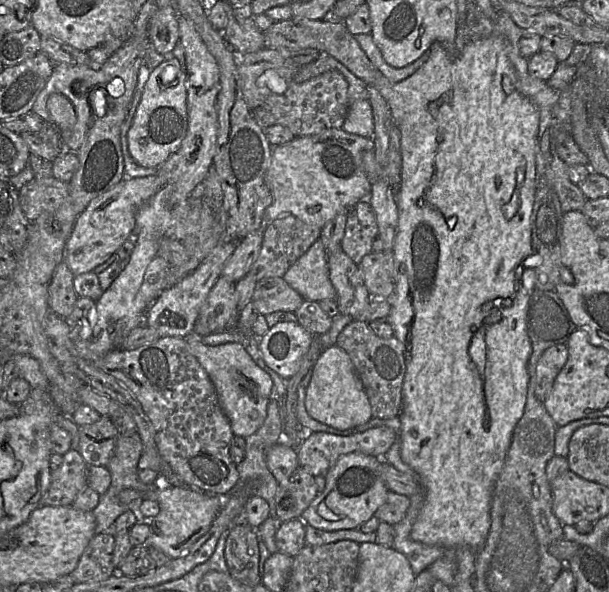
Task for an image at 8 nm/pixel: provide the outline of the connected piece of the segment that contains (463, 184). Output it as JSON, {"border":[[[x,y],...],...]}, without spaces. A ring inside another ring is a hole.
{"border":[[[284,20],[274,22],[264,34],[264,48],[300,50],[313,48],[326,53],[368,86],[373,86],[386,100],[392,114],[393,124],[401,135],[402,174],[401,189],[397,191],[398,227],[393,246],[395,265],[395,288],[387,299],[391,312],[387,317],[396,337],[403,346],[406,372],[402,386],[400,419],[401,459],[417,475],[418,484],[424,489],[425,499],[414,522],[410,537],[416,542],[446,548],[465,546],[479,550],[487,538],[491,519],[493,484],[504,465],[510,447],[513,430],[524,413],[528,391],[528,360],[532,346],[527,333],[527,311],[530,296],[536,288],[535,258],[531,241],[531,215],[536,192],[536,157],[538,152],[539,111],[531,100],[519,91],[518,78],[510,60],[510,47],[504,34],[471,38],[460,53],[453,54],[435,42],[429,49],[427,61],[409,78],[392,84],[368,59],[343,22],[333,20]],[[485,413],[490,414],[489,430],[483,426]]]}

